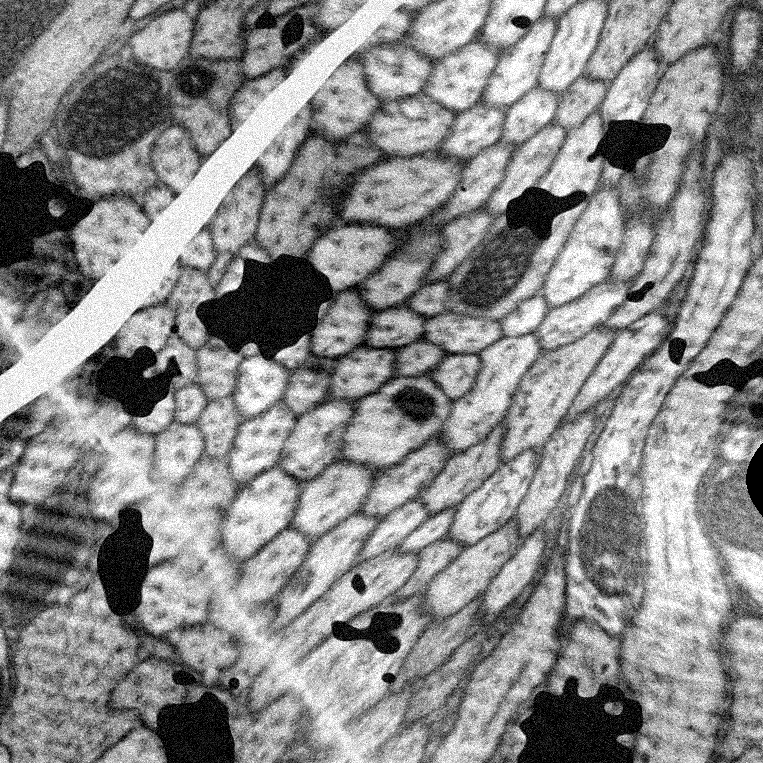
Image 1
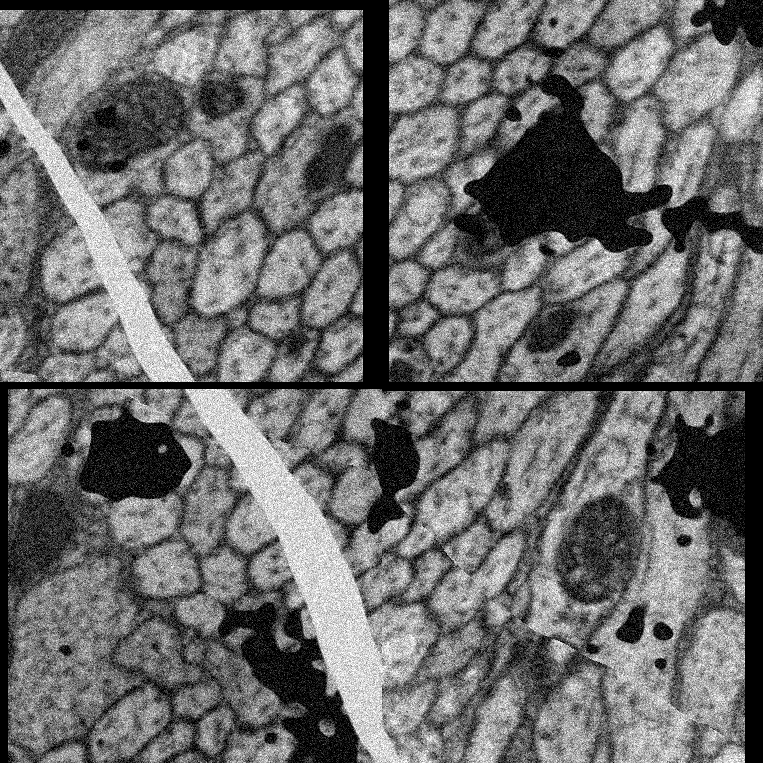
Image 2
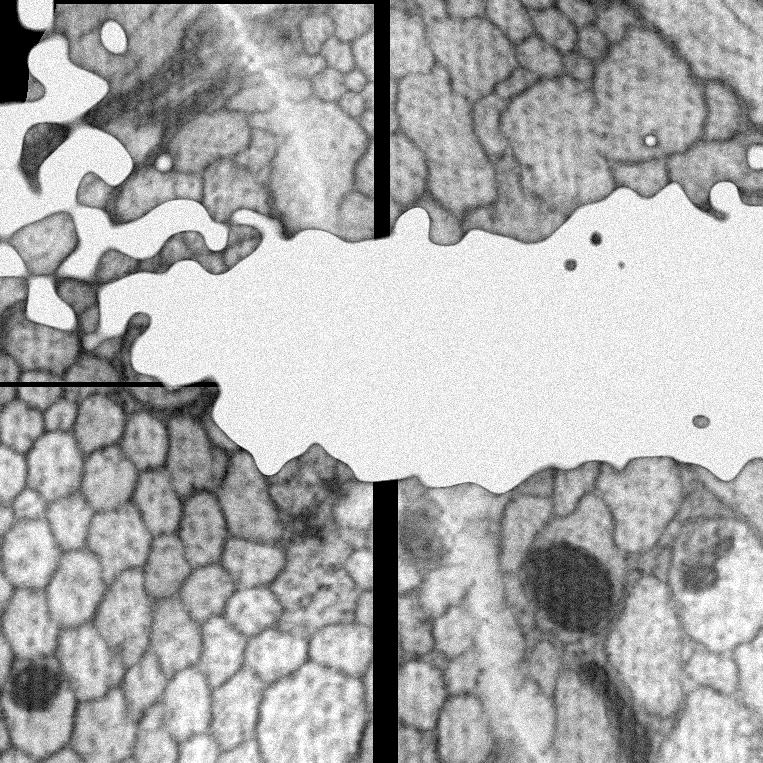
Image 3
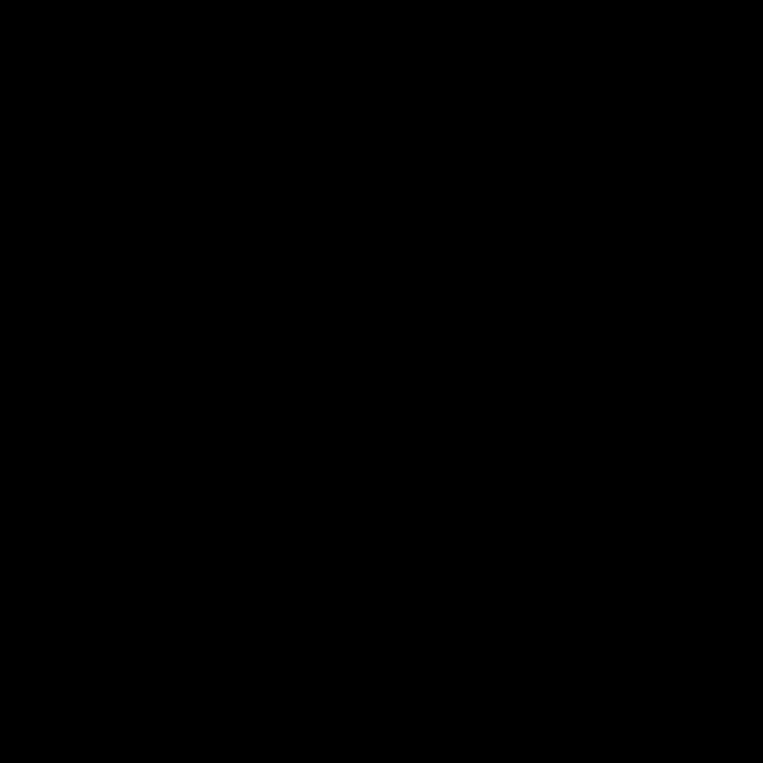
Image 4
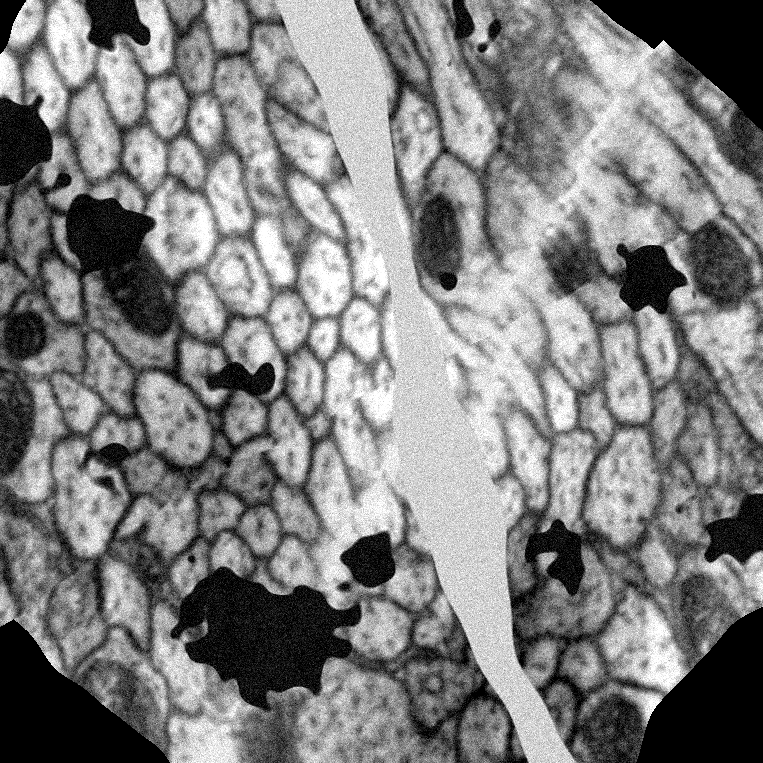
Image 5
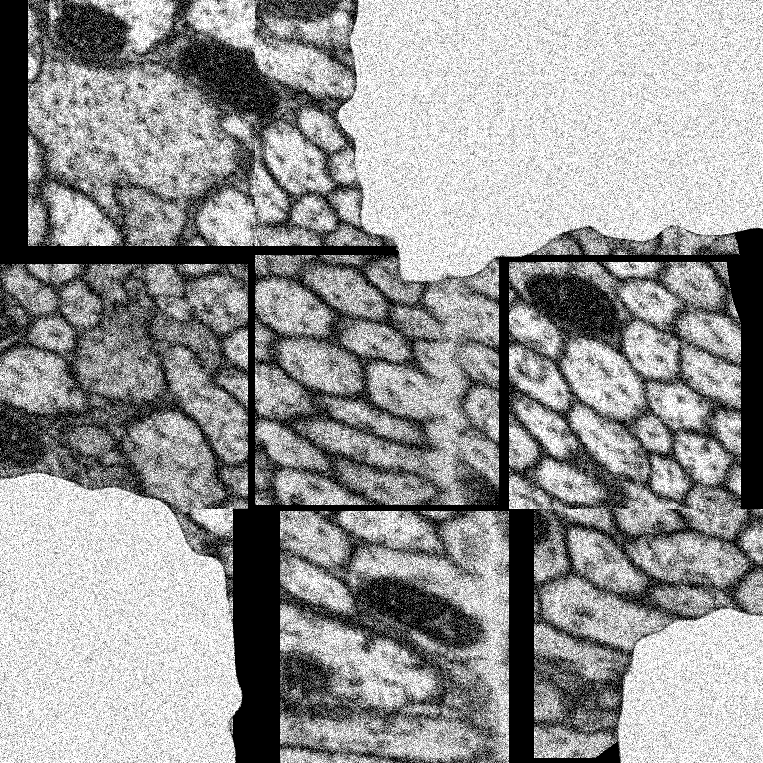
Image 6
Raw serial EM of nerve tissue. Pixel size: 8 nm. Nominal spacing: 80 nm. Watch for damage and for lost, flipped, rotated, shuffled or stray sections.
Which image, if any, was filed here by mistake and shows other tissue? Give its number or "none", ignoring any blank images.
3

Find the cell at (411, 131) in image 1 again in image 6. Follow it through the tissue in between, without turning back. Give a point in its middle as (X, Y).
(652, 354)

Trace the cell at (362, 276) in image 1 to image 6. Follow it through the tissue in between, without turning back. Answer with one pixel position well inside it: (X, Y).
(525, 325)

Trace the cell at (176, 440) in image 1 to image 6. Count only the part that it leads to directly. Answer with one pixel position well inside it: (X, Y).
(315, 213)

